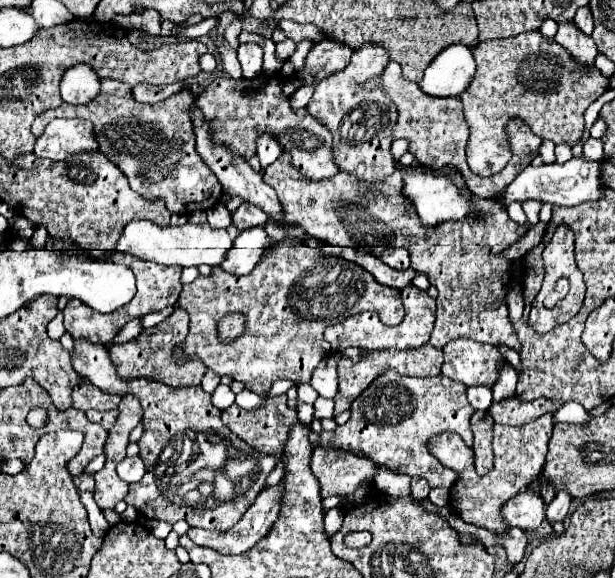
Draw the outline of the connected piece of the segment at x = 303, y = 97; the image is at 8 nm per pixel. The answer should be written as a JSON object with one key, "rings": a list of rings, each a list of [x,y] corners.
{"rings":[[[301,86],[299,92],[291,96],[291,108],[293,108],[293,112],[299,110],[299,108],[305,108],[305,106],[309,104],[313,92],[315,92],[315,88],[311,88],[311,86]]]}

